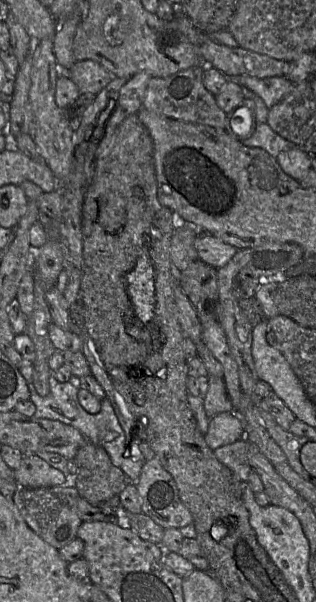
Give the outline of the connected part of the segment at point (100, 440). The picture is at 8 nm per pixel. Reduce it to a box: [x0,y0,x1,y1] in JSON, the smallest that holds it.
[28,374,147,483]

